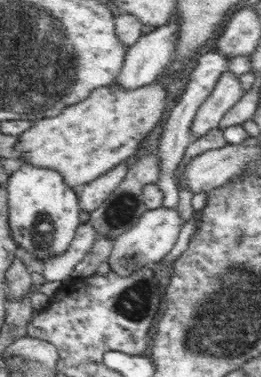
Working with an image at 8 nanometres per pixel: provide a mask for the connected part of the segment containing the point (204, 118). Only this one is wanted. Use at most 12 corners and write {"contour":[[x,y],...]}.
{"contour":[[224,71],[196,112],[191,137],[200,139],[243,95],[239,78]]}

